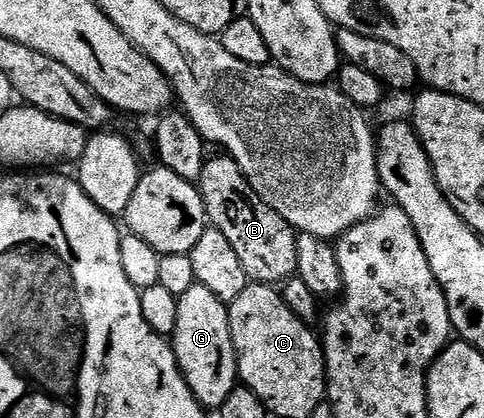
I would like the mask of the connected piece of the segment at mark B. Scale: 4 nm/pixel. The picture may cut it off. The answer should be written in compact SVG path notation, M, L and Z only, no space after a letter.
M206 158L205 167L201 171L199 190L201 199L205 202L206 220L217 227L219 233L227 237L227 241L231 241L252 282L277 285L296 276L295 245L298 232L282 215L275 213L271 205L264 203L255 194L233 159L221 158Z

